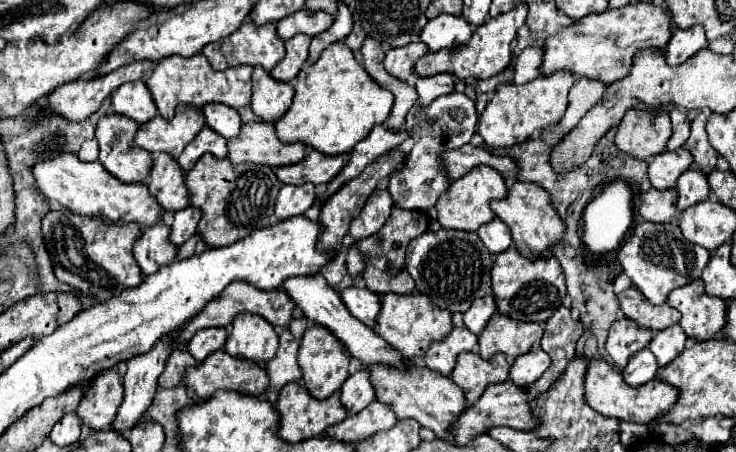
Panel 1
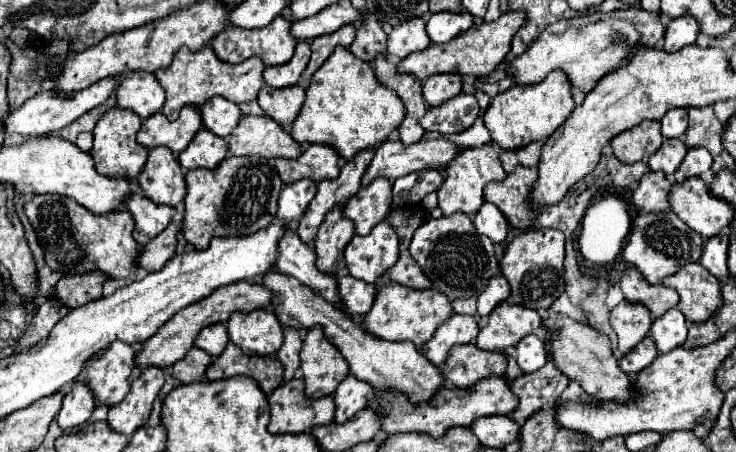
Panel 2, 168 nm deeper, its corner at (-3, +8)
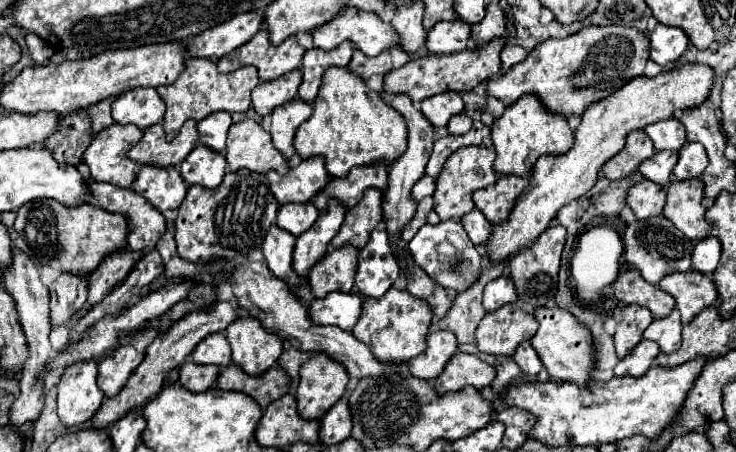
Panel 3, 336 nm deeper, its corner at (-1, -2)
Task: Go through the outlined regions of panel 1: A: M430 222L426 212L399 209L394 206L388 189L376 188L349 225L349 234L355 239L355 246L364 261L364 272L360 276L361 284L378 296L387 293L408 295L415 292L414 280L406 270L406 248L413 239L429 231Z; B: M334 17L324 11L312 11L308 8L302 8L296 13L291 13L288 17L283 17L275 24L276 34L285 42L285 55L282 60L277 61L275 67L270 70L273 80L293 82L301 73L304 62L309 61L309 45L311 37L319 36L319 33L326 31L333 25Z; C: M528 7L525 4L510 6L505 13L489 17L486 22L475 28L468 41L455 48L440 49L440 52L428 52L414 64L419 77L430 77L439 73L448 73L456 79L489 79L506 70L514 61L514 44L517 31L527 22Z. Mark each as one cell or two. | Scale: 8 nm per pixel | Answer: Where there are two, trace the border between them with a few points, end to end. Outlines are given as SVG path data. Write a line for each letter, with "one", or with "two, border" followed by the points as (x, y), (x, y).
A: two, border (393, 205), (389, 216), (375, 233), (355, 241)
B: two, border (310, 38), (299, 33), (284, 41)
C: one

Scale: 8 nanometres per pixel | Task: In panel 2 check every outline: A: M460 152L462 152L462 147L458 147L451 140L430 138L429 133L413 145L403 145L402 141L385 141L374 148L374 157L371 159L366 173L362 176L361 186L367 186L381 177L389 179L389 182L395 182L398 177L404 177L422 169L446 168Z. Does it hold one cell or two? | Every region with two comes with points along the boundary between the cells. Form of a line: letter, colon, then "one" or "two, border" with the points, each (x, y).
A: one

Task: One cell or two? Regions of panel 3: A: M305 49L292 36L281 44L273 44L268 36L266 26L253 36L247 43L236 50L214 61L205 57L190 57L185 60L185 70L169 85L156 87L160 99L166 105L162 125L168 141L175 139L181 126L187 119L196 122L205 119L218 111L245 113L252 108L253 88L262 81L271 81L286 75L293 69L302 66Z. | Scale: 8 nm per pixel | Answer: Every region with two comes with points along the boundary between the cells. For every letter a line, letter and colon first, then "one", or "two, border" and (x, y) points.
A: two, border (215, 61), (217, 68), (224, 73), (251, 64), (256, 68), (260, 81)

